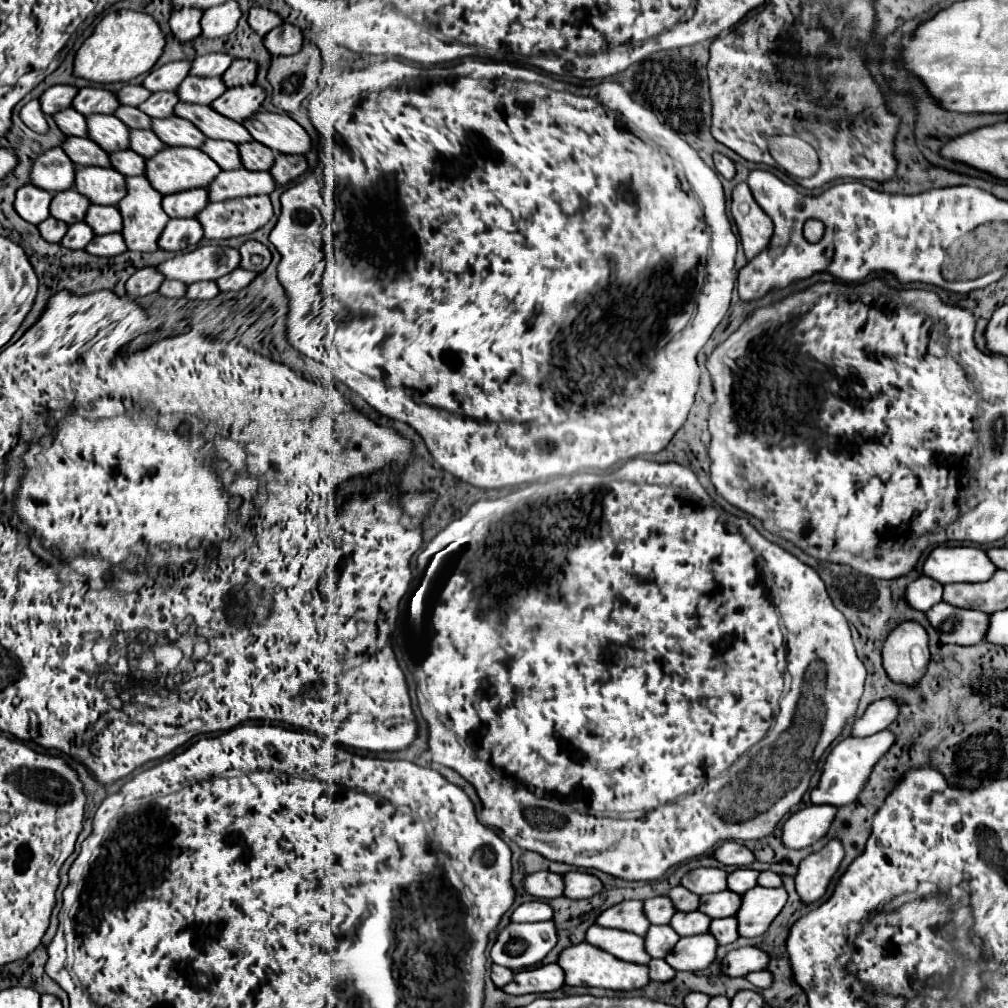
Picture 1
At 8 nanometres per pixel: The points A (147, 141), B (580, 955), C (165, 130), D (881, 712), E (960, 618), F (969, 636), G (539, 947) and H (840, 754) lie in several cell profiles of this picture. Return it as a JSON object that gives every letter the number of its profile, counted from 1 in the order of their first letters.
{"A":1,"B":2,"C":3,"D":4,"E":5,"F":5,"G":6,"H":7}

